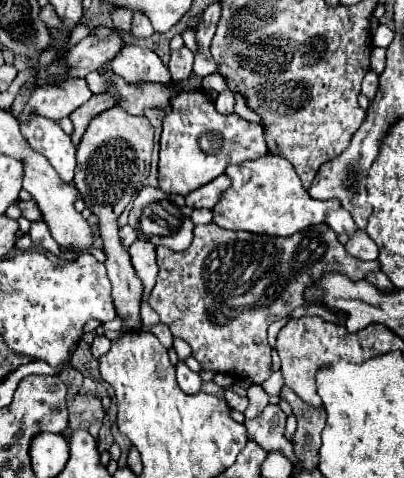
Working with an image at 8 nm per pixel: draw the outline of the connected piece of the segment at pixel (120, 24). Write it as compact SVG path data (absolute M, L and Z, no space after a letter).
M112 7L110 9L110 17L112 17L114 27L118 31L130 31L130 19L132 19L130 9L126 9L126 7Z

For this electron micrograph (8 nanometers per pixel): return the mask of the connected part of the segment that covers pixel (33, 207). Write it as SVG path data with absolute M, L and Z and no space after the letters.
M30 199L30 201L20 201L20 209L22 209L22 215L28 219L28 221L40 221L42 219L42 213L38 211L38 205Z

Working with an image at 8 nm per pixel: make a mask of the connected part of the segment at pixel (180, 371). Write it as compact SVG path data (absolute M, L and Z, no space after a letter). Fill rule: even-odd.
M182 361L176 363L176 381L184 393L198 393L200 385L202 385L200 375L194 373L192 369L188 369L188 365Z

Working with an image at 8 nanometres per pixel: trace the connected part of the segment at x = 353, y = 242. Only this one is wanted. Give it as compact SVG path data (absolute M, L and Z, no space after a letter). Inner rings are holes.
M356 231L348 243L346 243L346 251L362 261L374 261L378 259L378 247L376 243L368 237L366 231Z

